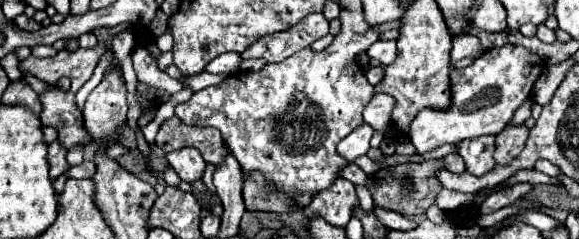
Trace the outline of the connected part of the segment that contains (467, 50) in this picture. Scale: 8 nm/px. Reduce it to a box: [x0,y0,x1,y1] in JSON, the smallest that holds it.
[451,35,481,63]

